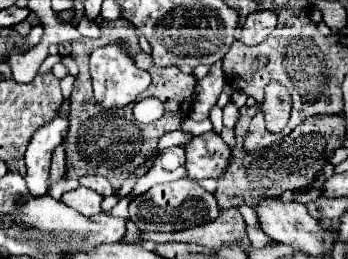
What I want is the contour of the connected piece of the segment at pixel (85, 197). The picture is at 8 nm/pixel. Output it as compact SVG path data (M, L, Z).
M79 187L75 191L69 191L61 197L61 201L69 207L73 207L75 211L79 211L81 215L97 215L97 213L103 213L101 209L101 203L103 203L103 197L99 193L95 193L93 189L87 189L87 187Z

